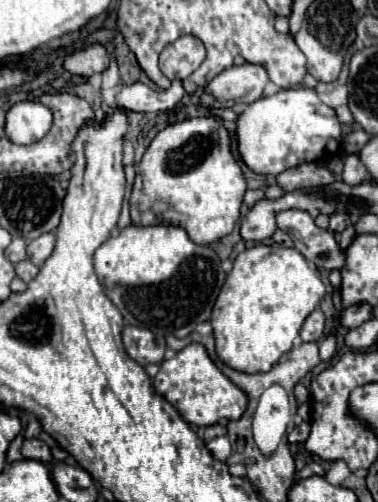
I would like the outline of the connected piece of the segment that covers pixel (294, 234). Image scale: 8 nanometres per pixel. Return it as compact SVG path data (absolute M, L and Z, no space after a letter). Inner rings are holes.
M279 211L275 215L277 219L277 227L281 231L285 231L291 239L293 239L293 245L295 249L313 265L317 265L319 269L341 269L345 265L345 253L341 251L339 243L335 241L333 233L327 231L327 229L319 229L313 221L313 217L305 211Z

